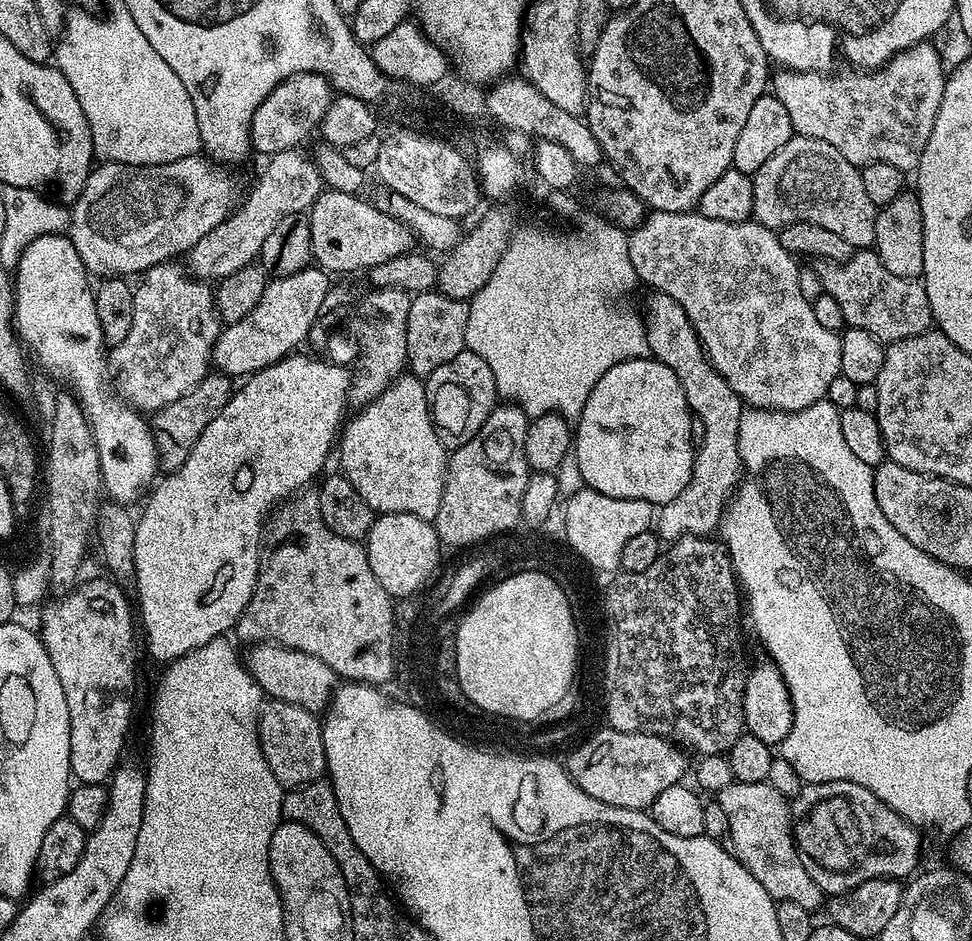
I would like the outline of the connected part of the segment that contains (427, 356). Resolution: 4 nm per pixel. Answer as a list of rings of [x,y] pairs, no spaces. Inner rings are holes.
[[[439,290],[417,292],[412,296],[410,318],[406,318],[406,354],[407,371],[413,376],[427,378],[438,370],[450,358],[465,351],[464,327],[468,317],[468,305],[465,301],[445,296]]]

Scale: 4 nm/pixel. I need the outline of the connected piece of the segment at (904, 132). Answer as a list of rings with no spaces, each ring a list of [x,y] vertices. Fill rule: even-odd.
[[[935,43],[915,44],[893,56],[875,70],[847,70],[841,76],[823,72],[793,72],[780,70],[771,77],[770,92],[782,102],[786,114],[790,114],[792,131],[797,136],[818,138],[830,142],[834,150],[846,158],[846,162],[863,166],[874,162],[890,162],[906,174],[915,173],[922,162],[922,150],[930,142],[930,130],[934,130],[934,118],[938,118],[938,106],[942,106],[942,94],[946,73],[942,66],[939,47]]]

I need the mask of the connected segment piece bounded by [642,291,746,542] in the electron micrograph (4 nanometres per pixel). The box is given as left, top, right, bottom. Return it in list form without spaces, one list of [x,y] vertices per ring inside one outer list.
[[[653,291],[642,307],[644,333],[651,359],[662,362],[678,374],[686,402],[693,416],[702,420],[706,434],[694,452],[690,482],[678,498],[659,509],[654,528],[661,541],[671,542],[683,536],[708,536],[715,533],[724,517],[724,509],[740,487],[744,463],[738,454],[738,426],[746,405],[738,393],[730,390],[726,378],[714,370],[702,342],[686,318],[686,310],[665,292]]]

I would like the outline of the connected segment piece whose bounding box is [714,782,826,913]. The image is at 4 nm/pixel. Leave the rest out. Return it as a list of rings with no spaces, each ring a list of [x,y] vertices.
[[[733,782],[726,786],[726,790],[715,793],[715,800],[720,803],[722,810],[726,810],[726,819],[730,822],[730,838],[732,839],[731,851],[736,859],[740,860],[762,882],[766,894],[770,894],[773,900],[779,902],[795,902],[797,906],[802,906],[807,912],[815,913],[816,907],[823,905],[826,900],[826,893],[820,889],[818,882],[806,874],[806,866],[802,866],[800,855],[796,849],[796,837],[792,835],[792,809],[790,807],[789,797],[784,796],[770,783],[751,784],[742,782],[737,784]]]

